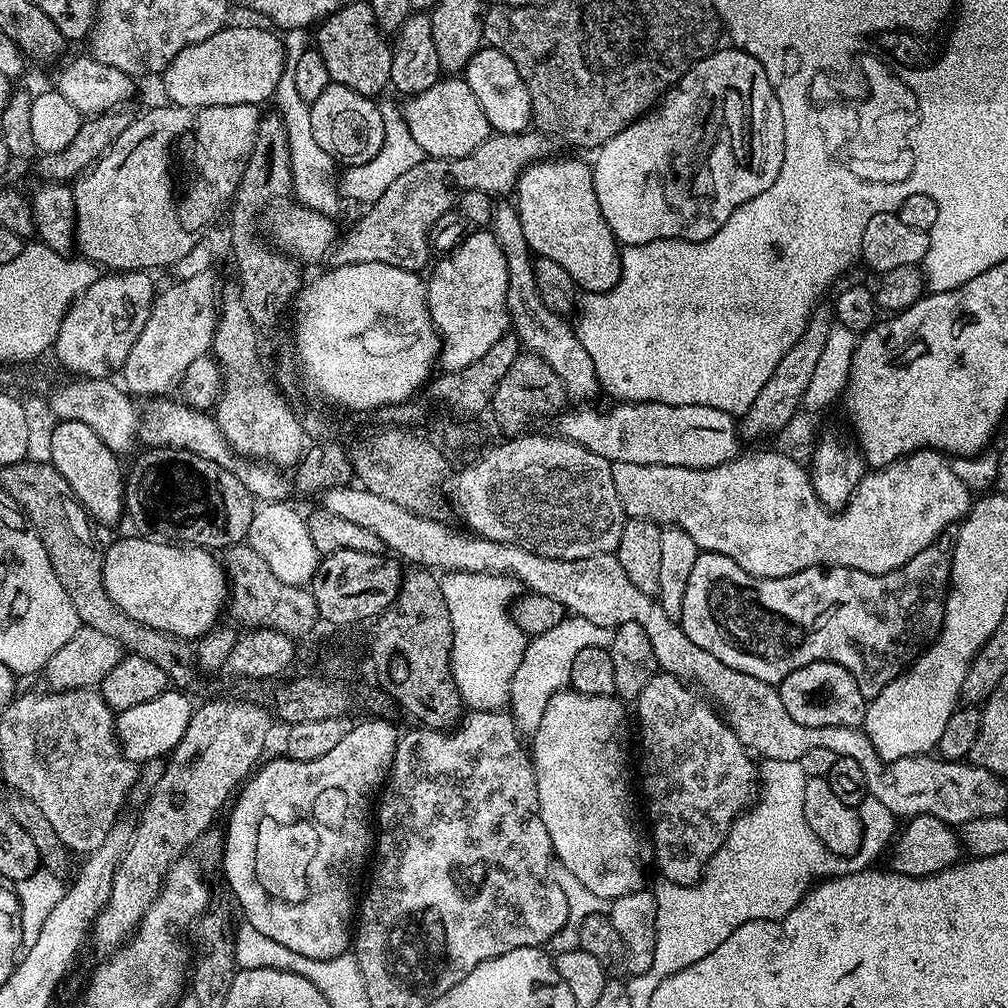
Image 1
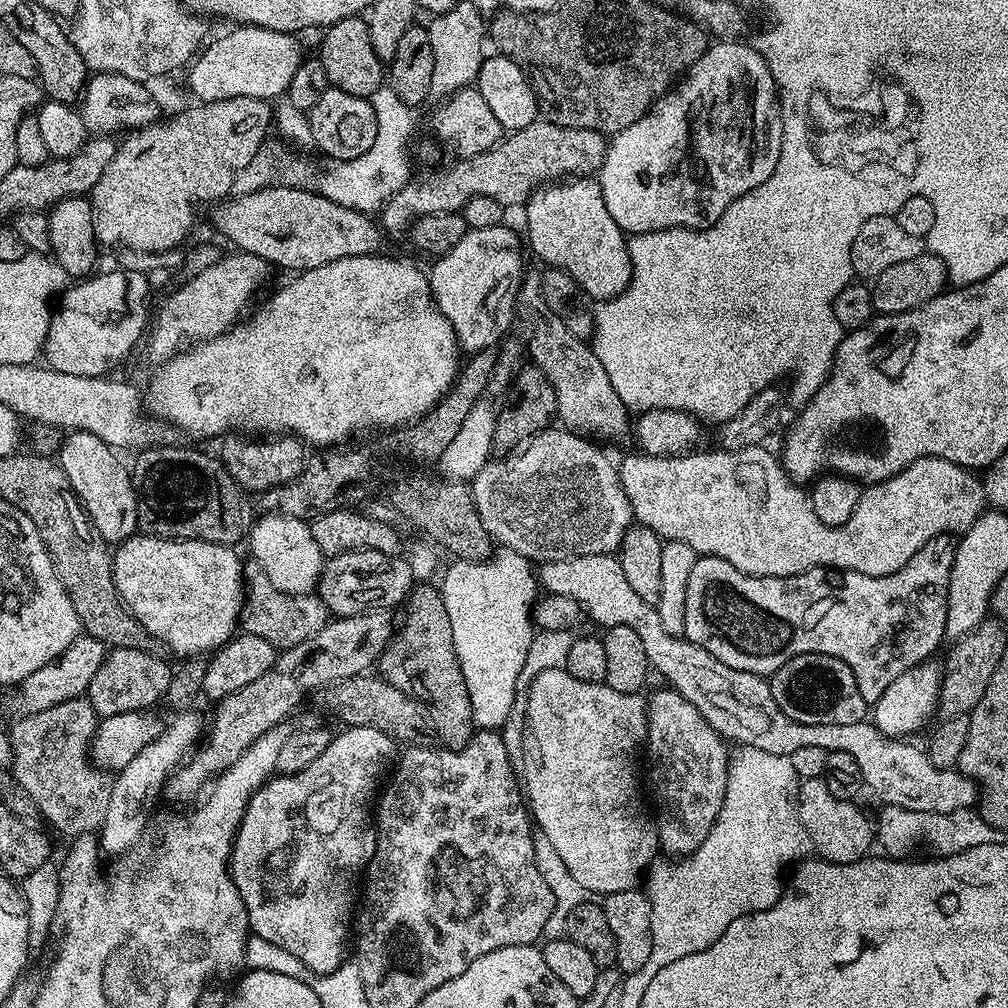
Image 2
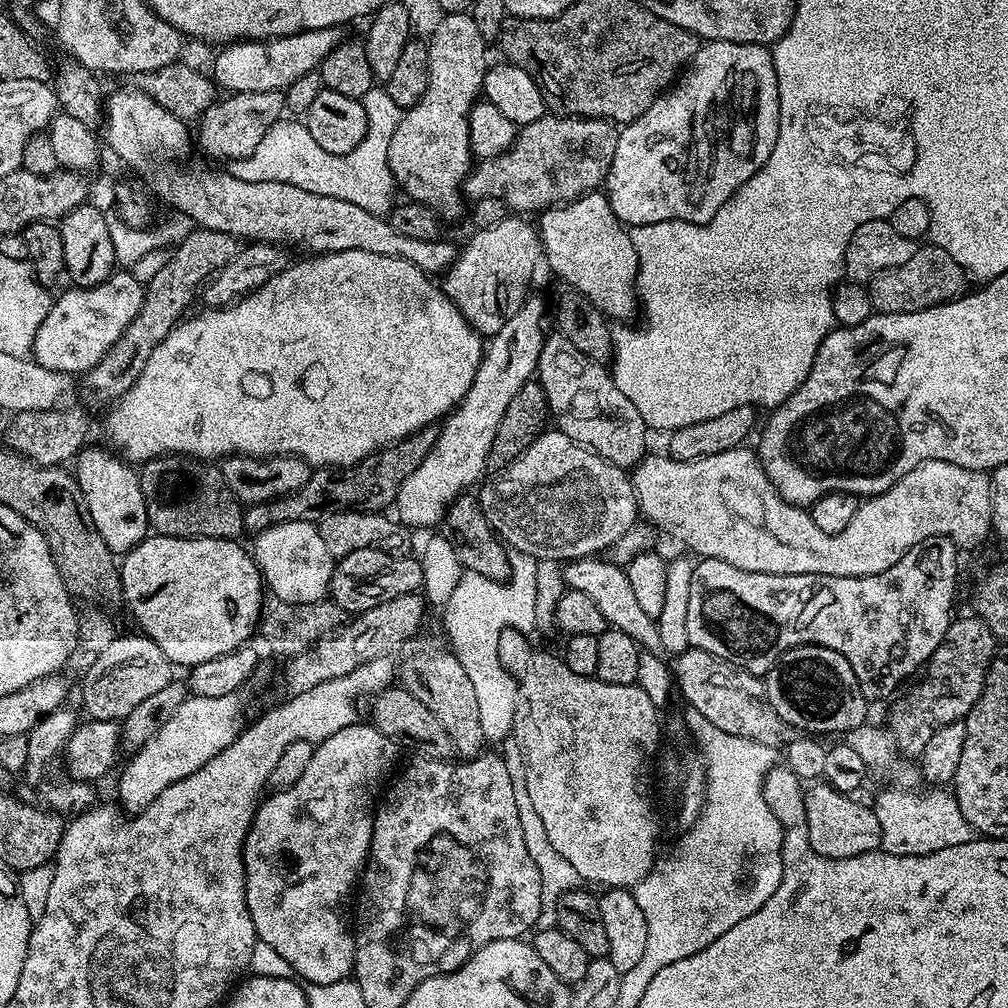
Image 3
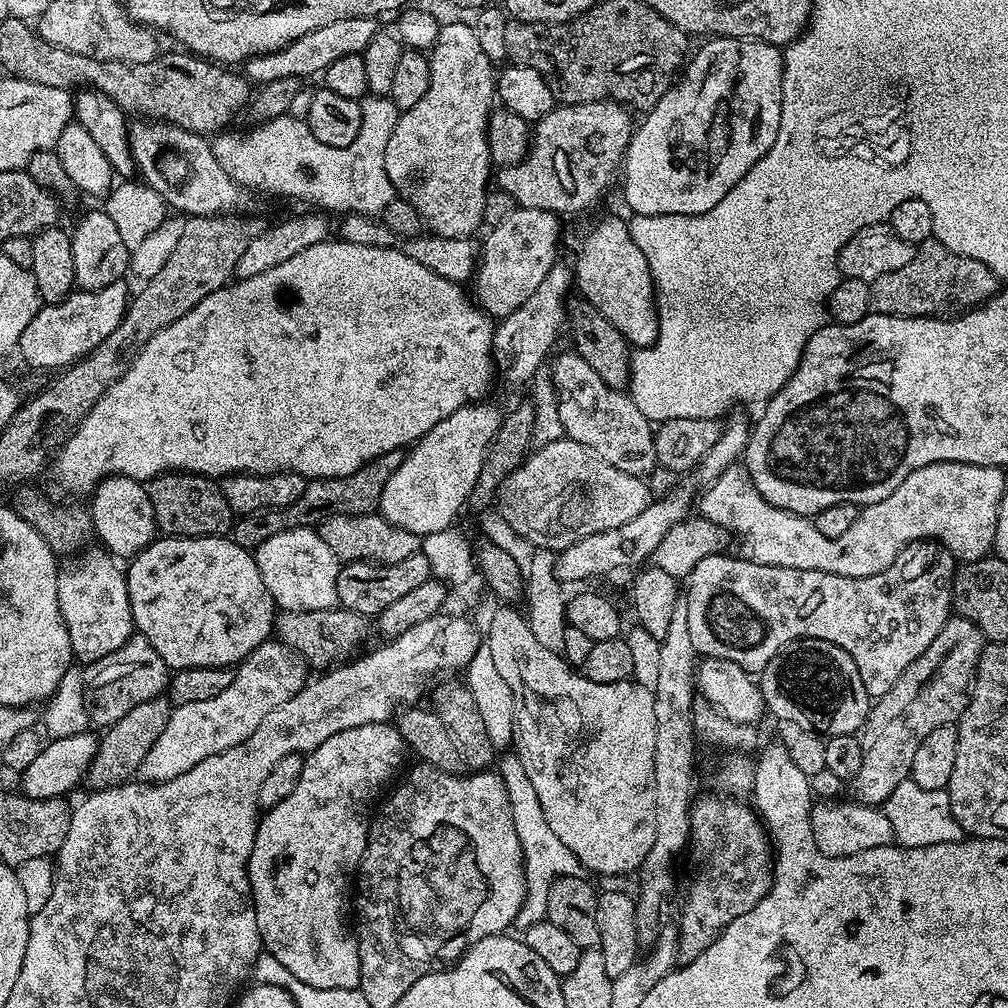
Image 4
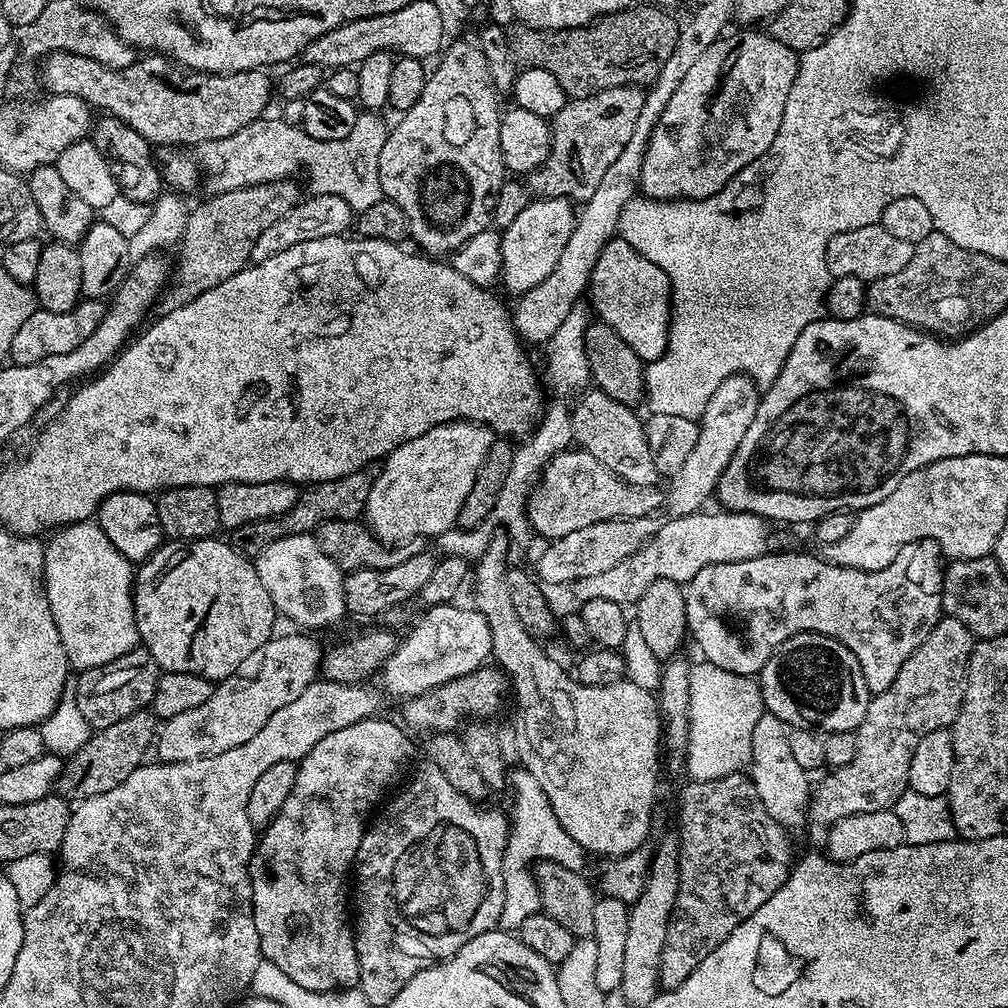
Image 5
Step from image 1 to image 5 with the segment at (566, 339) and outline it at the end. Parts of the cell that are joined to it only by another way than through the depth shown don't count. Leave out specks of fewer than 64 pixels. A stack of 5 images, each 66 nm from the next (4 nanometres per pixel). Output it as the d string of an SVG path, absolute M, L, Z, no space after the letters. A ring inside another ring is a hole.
M588 390L575 401L572 409L572 434L583 451L594 454L602 466L635 487L655 488L662 477L656 465L656 453L648 439L646 424L636 417L635 407L614 402L605 392Z

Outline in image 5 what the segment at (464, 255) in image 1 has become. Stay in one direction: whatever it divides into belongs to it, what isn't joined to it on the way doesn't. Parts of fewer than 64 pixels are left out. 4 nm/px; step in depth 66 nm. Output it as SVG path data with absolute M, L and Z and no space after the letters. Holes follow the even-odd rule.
M536 198L529 202L522 210L522 214L518 214L518 218L514 218L514 222L510 222L510 226L503 229L500 238L502 284L505 284L510 291L516 292L515 294L529 292L534 286L538 286L538 282L542 282L542 278L548 277L550 270L554 270L554 266L558 266L558 258L562 258L562 250L566 250L566 242L570 242L577 217L577 209L563 198Z

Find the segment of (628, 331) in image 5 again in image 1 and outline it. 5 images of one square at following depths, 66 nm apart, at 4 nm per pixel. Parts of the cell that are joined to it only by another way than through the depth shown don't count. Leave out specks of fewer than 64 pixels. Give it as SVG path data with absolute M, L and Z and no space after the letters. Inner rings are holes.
M545 158L535 164L530 165L529 168L524 169L520 179L516 182L514 189L514 203L516 206L516 213L520 216L522 222L522 234L526 234L526 242L529 249L536 256L545 256L558 262L558 266L566 269L566 274L570 274L570 278L574 281L577 289L583 290L585 293L591 294L593 292L608 292L620 280L620 253L621 249L618 247L618 241L614 233L610 230L610 226L606 226L606 218L602 218L602 210L598 206L598 194L594 194L594 182L592 181L592 169L586 163L583 164L580 160L552 160L553 158Z

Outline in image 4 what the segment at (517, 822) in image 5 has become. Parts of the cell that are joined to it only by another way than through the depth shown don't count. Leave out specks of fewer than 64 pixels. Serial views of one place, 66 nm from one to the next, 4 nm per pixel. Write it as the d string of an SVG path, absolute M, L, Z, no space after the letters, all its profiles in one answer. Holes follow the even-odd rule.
M501 755L498 760L498 771L504 779L504 785L512 803L512 813L520 839L520 855L524 871L524 901L516 915L515 927L523 930L547 917L546 898L548 897L548 886L553 879L557 876L581 875L582 865L571 850L562 846L562 842L558 842L554 830L546 826L538 802L538 794L534 794L534 786L530 786L530 778L526 778L526 766L522 766L519 756Z

